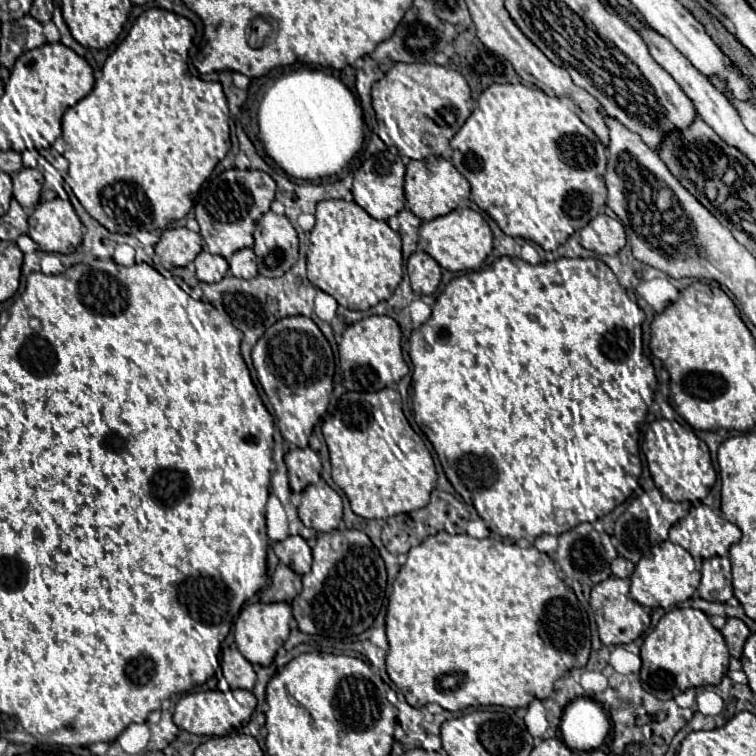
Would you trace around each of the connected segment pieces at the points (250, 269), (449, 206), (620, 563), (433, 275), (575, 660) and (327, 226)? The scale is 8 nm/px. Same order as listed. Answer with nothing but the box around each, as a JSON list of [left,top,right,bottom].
[[230,248,258,278],[404,158,470,220],[612,556,634,578],[408,252,440,294],[386,532,590,712],[308,200,402,310]]

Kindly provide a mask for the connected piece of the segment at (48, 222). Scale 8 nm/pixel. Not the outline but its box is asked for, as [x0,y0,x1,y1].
[28,200,82,254]

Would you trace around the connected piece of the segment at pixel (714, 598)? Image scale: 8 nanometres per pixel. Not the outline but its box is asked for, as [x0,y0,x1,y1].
[698,558,734,602]

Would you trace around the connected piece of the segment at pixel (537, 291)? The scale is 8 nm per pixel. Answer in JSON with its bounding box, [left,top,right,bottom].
[408,258,656,540]

